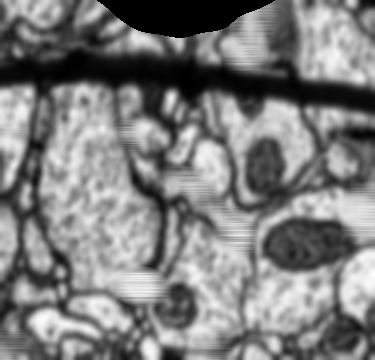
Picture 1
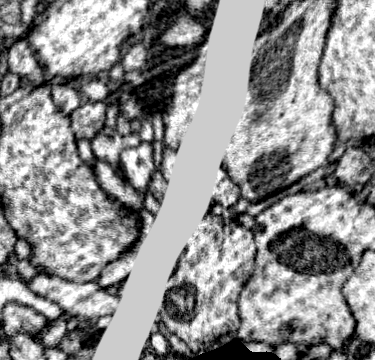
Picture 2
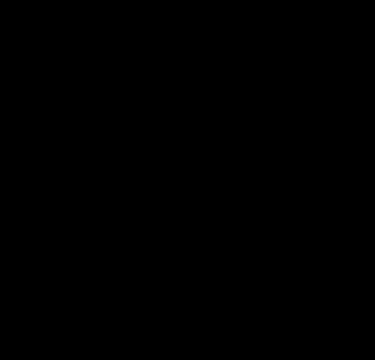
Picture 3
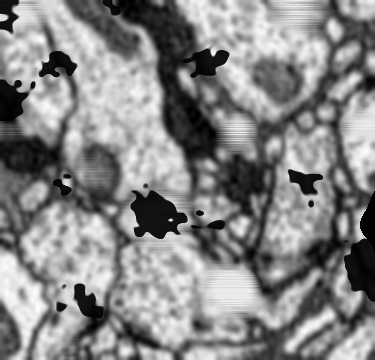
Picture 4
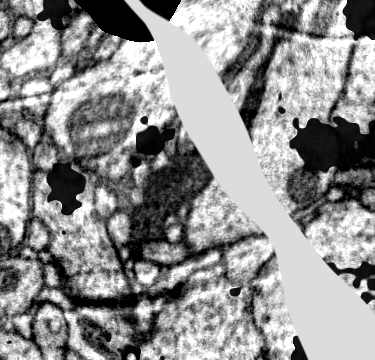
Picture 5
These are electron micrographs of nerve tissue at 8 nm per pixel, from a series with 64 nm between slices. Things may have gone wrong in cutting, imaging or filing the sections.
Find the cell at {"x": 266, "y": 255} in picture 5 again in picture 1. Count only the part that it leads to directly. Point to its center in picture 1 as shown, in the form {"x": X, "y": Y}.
{"x": 208, "y": 163}

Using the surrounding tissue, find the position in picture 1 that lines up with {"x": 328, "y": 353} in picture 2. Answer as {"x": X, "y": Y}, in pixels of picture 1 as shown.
{"x": 309, "y": 341}

